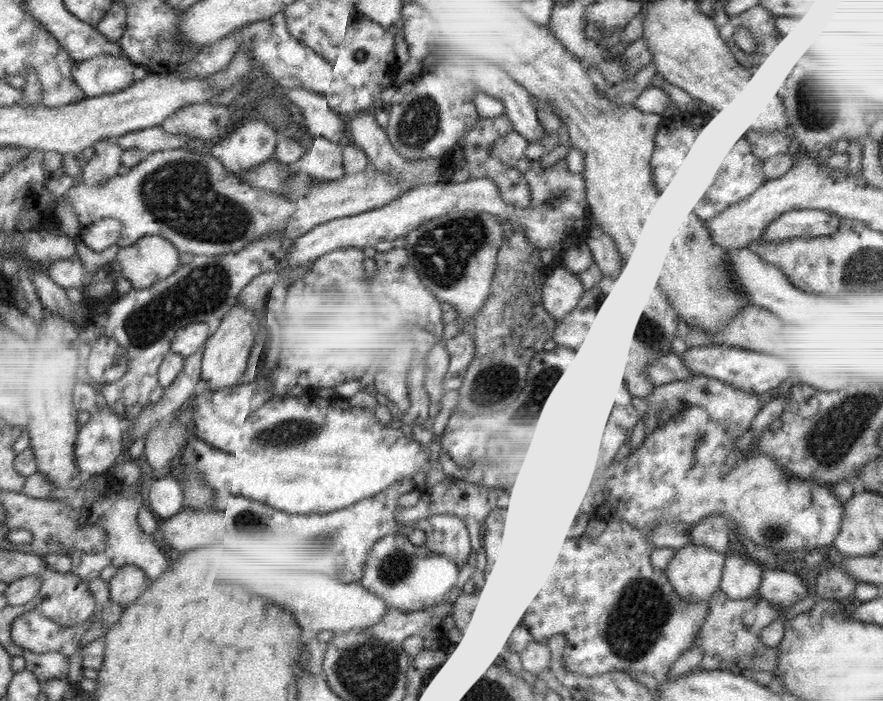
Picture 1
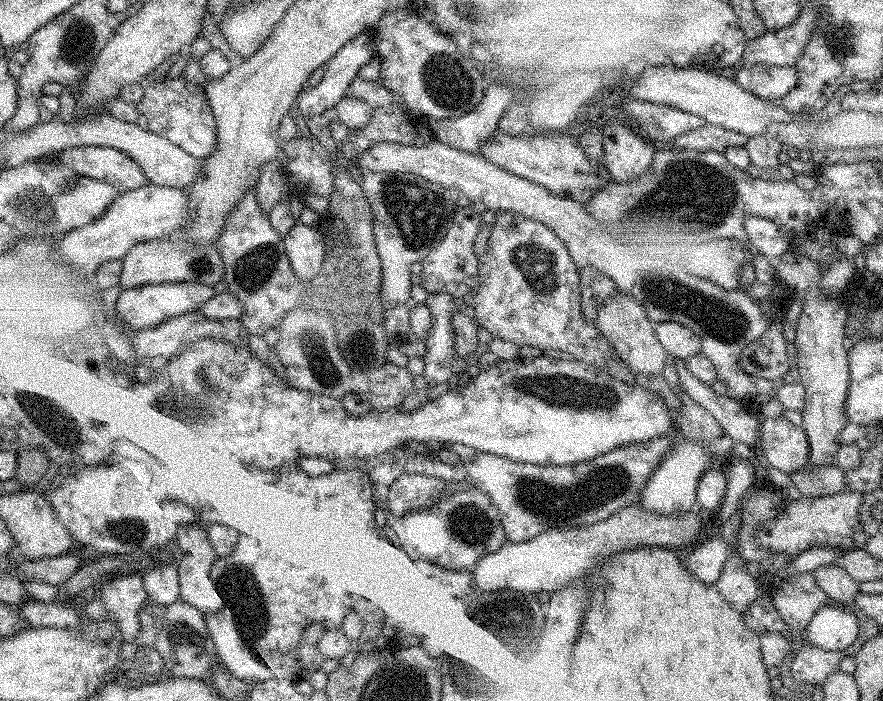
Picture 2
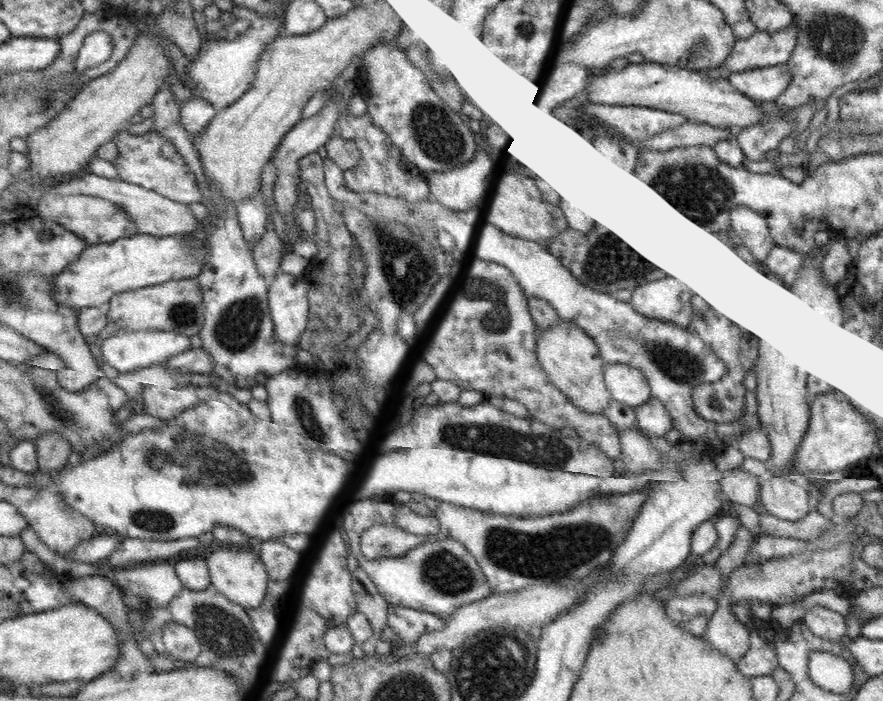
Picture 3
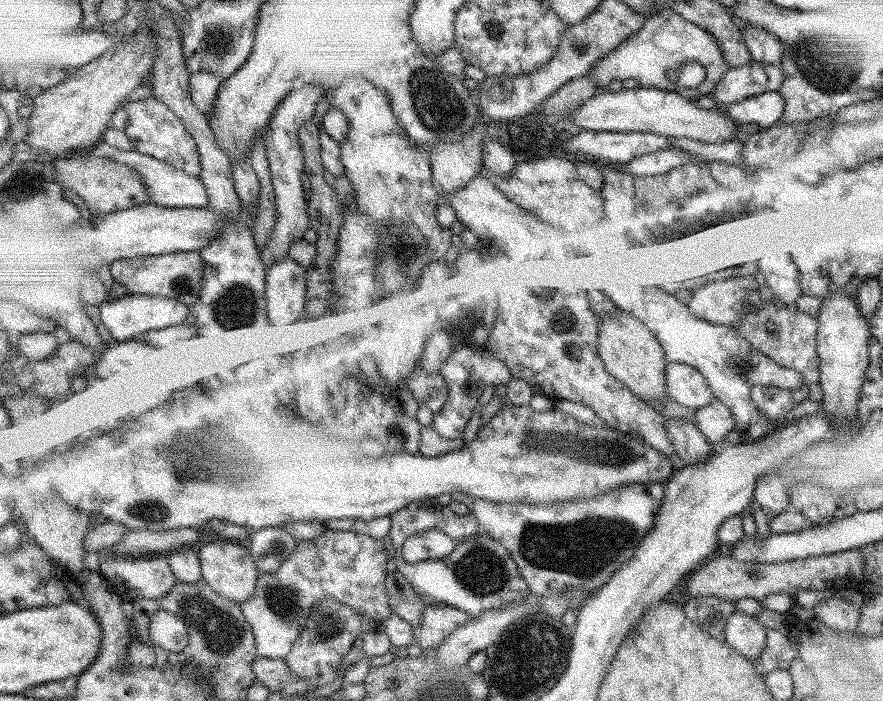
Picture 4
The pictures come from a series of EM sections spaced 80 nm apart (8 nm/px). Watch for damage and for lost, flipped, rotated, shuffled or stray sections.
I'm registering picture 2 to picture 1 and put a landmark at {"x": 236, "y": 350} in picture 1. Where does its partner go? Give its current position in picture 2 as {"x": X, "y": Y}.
{"x": 631, "y": 348}

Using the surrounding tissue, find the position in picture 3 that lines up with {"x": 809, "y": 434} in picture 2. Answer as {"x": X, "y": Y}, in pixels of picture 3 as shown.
{"x": 804, "y": 483}

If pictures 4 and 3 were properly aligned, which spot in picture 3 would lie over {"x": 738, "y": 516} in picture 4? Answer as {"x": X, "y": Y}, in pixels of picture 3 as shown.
{"x": 715, "y": 520}

